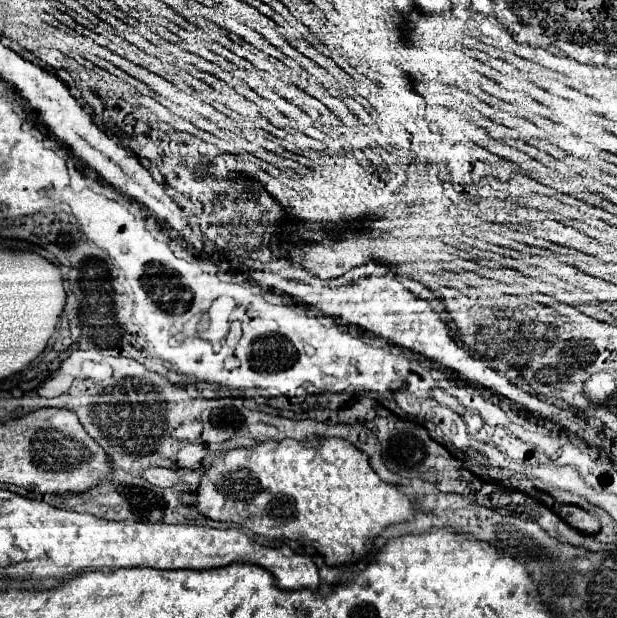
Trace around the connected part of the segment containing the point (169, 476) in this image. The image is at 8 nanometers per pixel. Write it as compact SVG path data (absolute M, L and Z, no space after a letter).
M148 466L142 472L142 478L146 478L150 484L156 484L160 488L170 488L170 486L176 486L180 482L176 470L172 470L172 468L158 468L158 466Z

